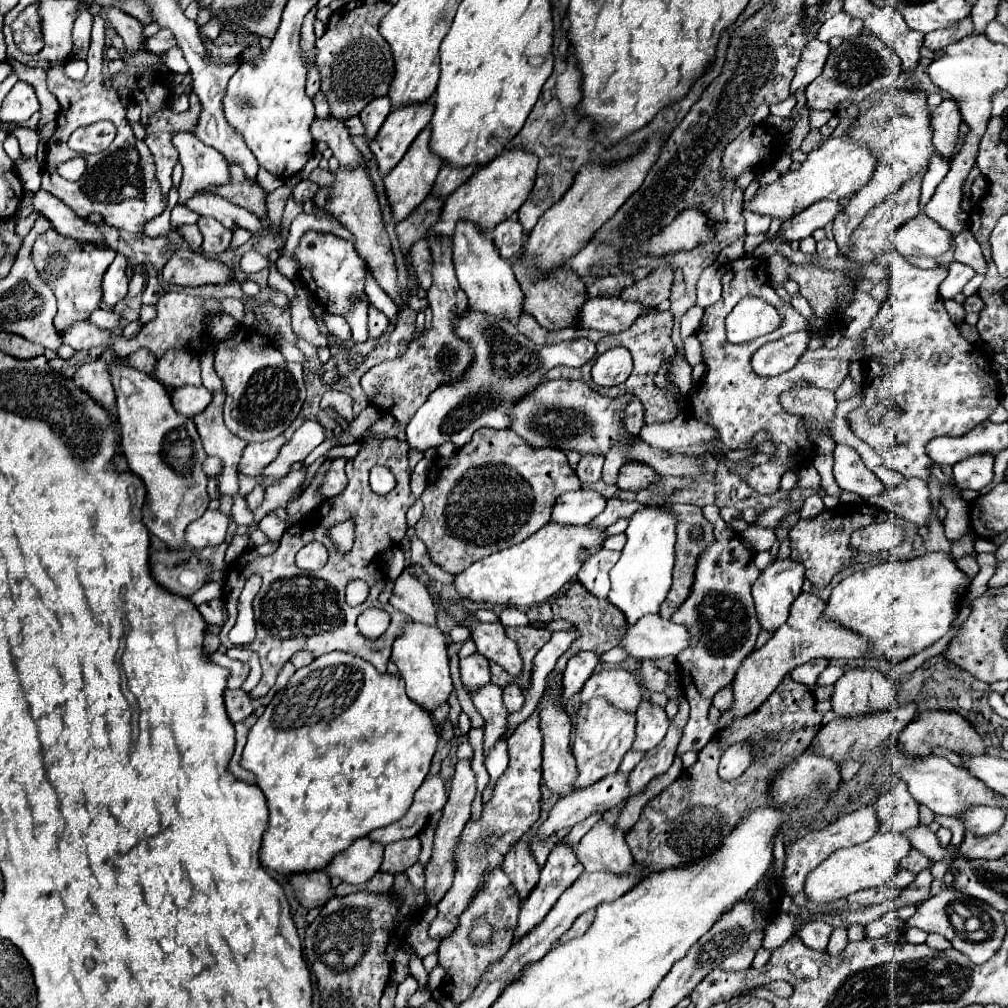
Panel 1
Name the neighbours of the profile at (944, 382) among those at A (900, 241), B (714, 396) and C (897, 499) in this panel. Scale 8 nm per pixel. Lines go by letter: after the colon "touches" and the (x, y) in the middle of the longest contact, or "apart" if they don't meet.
A: touches (899, 252)
B: touches (824, 359)
C: touches (916, 478)

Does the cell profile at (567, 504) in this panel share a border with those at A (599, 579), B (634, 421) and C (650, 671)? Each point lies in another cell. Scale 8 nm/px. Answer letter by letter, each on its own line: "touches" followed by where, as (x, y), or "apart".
A: apart
B: apart
C: apart

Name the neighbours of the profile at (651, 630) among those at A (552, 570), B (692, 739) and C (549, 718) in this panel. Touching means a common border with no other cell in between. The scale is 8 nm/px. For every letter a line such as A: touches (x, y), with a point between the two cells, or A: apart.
A: apart
B: touches (687, 630)
C: apart

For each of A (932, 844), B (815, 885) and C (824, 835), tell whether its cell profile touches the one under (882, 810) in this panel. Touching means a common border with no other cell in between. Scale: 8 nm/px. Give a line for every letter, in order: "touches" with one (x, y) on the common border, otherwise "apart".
A: touches (912, 828)
B: touches (890, 832)
C: touches (876, 817)

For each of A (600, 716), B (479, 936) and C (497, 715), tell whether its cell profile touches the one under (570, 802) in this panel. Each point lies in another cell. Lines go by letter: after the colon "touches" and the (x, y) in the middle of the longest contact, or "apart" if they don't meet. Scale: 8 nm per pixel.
A: touches (596, 782)
B: apart
C: apart

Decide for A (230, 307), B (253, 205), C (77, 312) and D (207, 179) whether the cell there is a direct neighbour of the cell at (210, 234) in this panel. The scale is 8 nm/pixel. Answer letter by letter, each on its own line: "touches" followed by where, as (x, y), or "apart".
A: apart
B: apart
C: apart
D: apart

